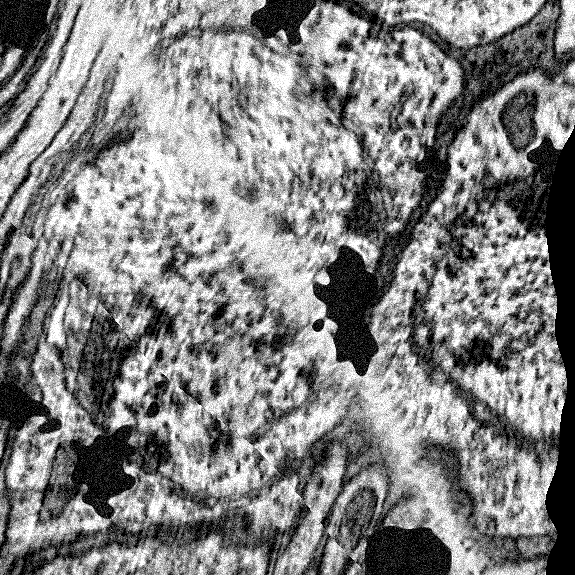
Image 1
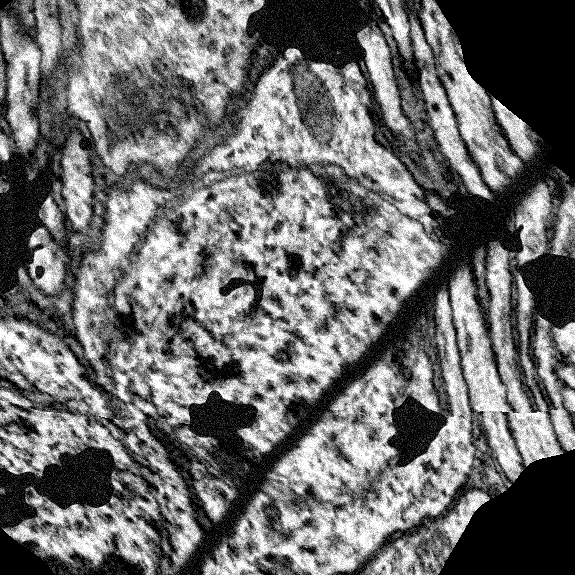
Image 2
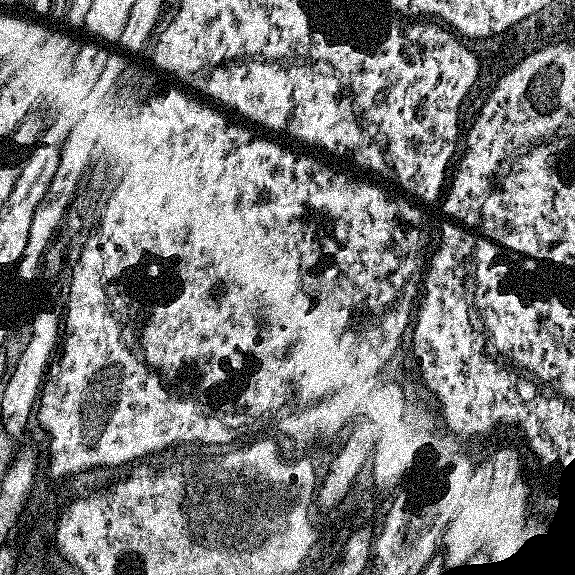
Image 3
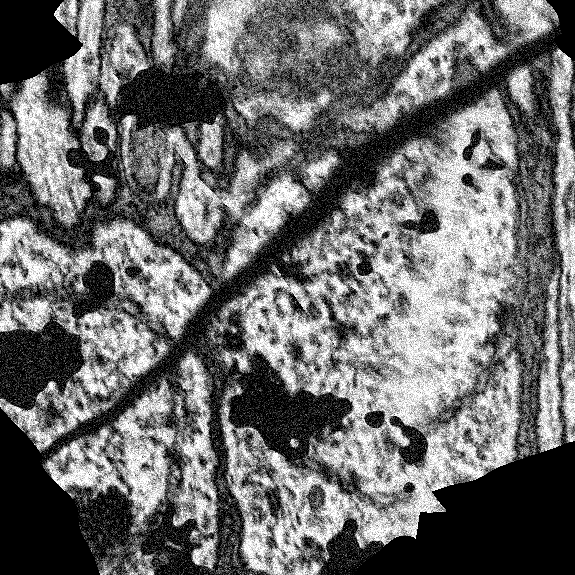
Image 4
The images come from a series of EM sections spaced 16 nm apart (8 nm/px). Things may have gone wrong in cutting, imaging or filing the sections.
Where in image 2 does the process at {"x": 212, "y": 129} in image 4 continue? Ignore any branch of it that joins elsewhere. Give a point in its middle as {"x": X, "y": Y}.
{"x": 77, "y": 179}

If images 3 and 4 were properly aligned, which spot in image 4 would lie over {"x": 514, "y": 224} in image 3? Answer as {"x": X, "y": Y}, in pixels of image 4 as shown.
{"x": 138, "y": 427}

